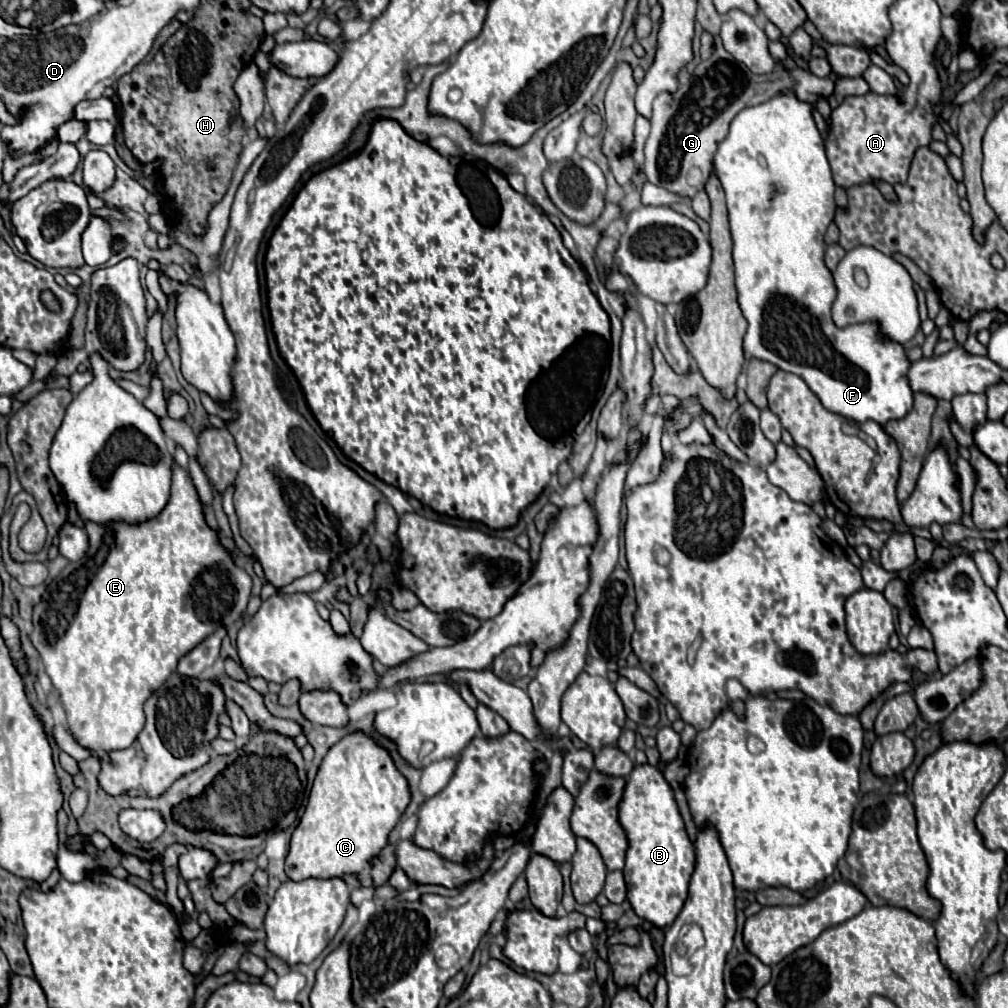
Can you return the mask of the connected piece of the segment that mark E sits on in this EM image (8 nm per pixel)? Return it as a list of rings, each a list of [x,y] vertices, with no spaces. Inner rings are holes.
[[[173,463],[173,483],[171,483],[171,495],[167,505],[163,507],[163,511],[153,517],[147,519],[143,523],[125,523],[125,521],[111,521],[111,523],[95,523],[95,521],[85,521],[85,531],[89,535],[89,551],[85,555],[85,559],[77,561],[77,563],[69,563],[59,577],[55,577],[51,581],[51,585],[47,587],[41,603],[35,605],[33,609],[33,635],[31,641],[37,647],[41,661],[45,663],[45,671],[51,677],[53,685],[57,687],[59,695],[61,695],[61,703],[67,709],[67,717],[69,717],[69,727],[75,735],[75,739],[87,747],[87,749],[103,749],[103,751],[113,751],[113,749],[125,749],[131,747],[133,741],[137,739],[139,731],[145,725],[145,713],[143,713],[143,703],[147,701],[147,697],[157,691],[157,687],[161,687],[161,683],[165,683],[165,679],[177,669],[177,661],[187,655],[193,647],[197,647],[205,637],[209,637],[211,633],[215,633],[221,625],[231,627],[235,621],[245,617],[247,611],[247,601],[251,597],[251,577],[249,573],[245,573],[245,569],[241,569],[233,559],[231,553],[221,545],[219,541],[219,531],[211,529],[205,521],[203,515],[203,503],[197,495],[195,485],[191,483],[191,477],[187,473],[187,469],[179,467],[177,463]]]

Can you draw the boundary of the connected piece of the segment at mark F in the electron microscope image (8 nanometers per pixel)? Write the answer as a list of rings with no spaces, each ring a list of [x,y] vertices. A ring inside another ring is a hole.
[[[777,95],[757,107],[747,107],[743,111],[739,111],[735,115],[735,119],[729,125],[729,133],[725,135],[725,139],[721,139],[717,143],[717,153],[713,157],[713,173],[717,175],[717,179],[723,185],[725,197],[727,197],[727,209],[729,209],[729,223],[731,223],[731,235],[733,235],[733,261],[735,261],[735,287],[737,287],[737,301],[741,307],[741,313],[747,321],[747,335],[745,335],[745,355],[749,357],[757,357],[763,361],[769,361],[773,365],[777,365],[783,371],[795,373],[799,375],[807,387],[817,395],[817,399],[821,401],[821,405],[831,411],[837,413],[845,419],[857,421],[857,423],[865,423],[865,421],[877,421],[879,425],[885,425],[891,419],[903,419],[911,409],[913,409],[913,391],[907,379],[907,371],[911,367],[911,361],[905,353],[905,347],[901,343],[895,343],[891,339],[881,337],[881,327],[877,321],[869,321],[869,323],[859,323],[859,325],[847,325],[847,327],[837,327],[831,319],[831,305],[837,297],[837,289],[833,283],[833,275],[831,271],[825,267],[823,263],[823,253],[825,253],[825,241],[823,235],[829,227],[829,223],[835,217],[835,199],[833,199],[833,191],[835,191],[835,183],[831,177],[831,167],[825,155],[825,145],[823,139],[817,131],[817,125],[813,121],[811,115],[811,105],[809,103],[801,103],[795,95]]]

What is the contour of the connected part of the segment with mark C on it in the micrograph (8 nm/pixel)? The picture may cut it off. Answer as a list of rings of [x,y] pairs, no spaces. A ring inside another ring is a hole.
[[[363,733],[347,735],[341,739],[341,743],[335,743],[329,749],[319,767],[313,789],[309,793],[307,809],[291,835],[291,849],[285,859],[287,877],[291,881],[305,881],[309,877],[333,879],[343,875],[357,875],[363,869],[369,869],[373,857],[377,857],[377,853],[387,845],[387,837],[409,805],[409,799],[409,785],[393,765],[389,753]]]

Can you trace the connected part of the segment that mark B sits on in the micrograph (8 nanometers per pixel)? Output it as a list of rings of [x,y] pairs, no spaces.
[[[637,765],[631,771],[619,805],[619,821],[629,839],[623,867],[627,899],[641,919],[659,929],[667,929],[687,899],[689,879],[695,869],[695,849],[687,837],[673,791],[657,767]]]

